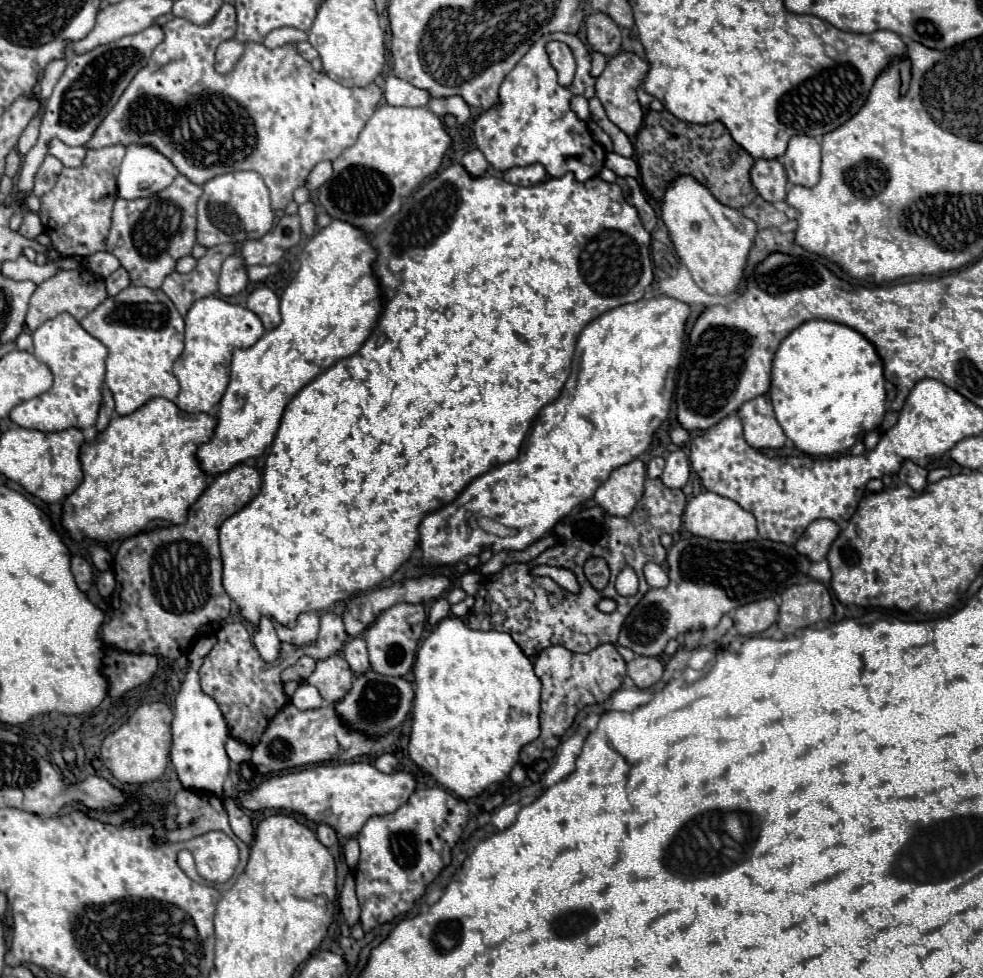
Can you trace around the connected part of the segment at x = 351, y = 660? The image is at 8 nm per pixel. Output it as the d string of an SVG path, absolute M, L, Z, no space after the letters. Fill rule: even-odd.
M353 637L345 643L343 647L345 653L345 661L349 663L351 671L355 673L365 673L369 671L369 657L367 657L367 647L365 641L361 637Z

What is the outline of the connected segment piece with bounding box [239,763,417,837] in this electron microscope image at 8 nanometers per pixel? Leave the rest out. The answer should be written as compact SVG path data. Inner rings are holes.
M341 763L341 765L317 765L287 775L273 775L265 779L257 789L241 793L239 799L247 809L293 809L311 821L325 821L339 835L353 837L373 815L389 815L399 809L411 793L417 789L417 781L407 771L381 773L371 763Z

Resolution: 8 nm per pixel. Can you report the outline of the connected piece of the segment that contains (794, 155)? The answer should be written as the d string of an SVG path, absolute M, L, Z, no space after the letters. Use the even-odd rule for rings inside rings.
M795 135L789 141L785 155L779 157L787 179L793 185L815 187L821 177L821 145L807 135Z

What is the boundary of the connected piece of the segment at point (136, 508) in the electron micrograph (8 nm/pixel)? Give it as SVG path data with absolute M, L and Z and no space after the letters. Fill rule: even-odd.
M163 397L147 401L131 415L113 417L105 431L101 431L93 441L83 443L81 447L79 459L83 469L83 481L63 505L63 529L75 541L87 537L93 541L111 543L145 531L183 523L187 519L189 507L207 487L207 477L195 459L195 451L213 435L215 423L215 417L211 417L209 413L185 413L173 401Z

